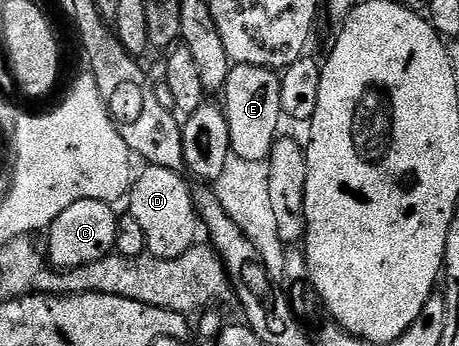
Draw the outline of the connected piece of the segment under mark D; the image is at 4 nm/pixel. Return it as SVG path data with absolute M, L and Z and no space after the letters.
M156 164L144 167L144 172L134 177L129 201L129 214L137 218L141 230L145 233L146 255L156 256L158 260L181 258L185 250L196 244L201 232L201 220L197 215L197 200L191 197L191 188L187 185L188 177L183 172L174 172Z

